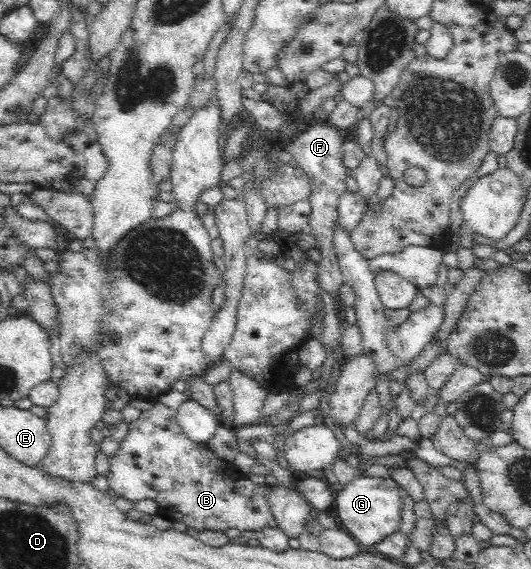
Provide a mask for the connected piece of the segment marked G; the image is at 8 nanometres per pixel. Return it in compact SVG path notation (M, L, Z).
M372 476L354 477L348 484L343 485L341 491L336 491L333 500L333 506L336 506L336 514L342 520L342 524L350 533L350 536L364 546L374 546L384 541L388 536L396 533L399 530L401 522L400 512L402 512L402 499L398 493L399 484L392 479Z

